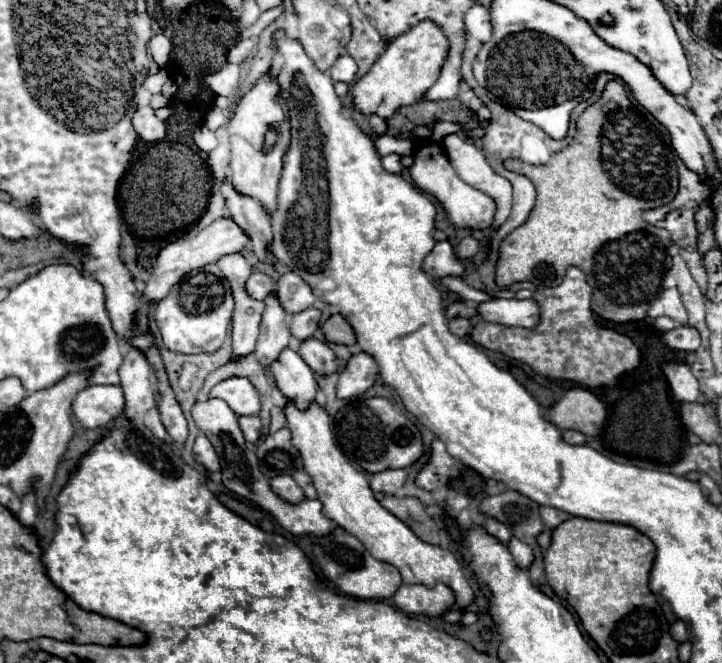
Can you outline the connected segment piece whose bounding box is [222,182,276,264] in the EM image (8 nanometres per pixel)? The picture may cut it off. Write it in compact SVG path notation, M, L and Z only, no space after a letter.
M230 182L222 184L222 196L226 198L228 210L232 214L232 220L244 230L244 234L252 242L252 252L258 258L258 262L270 262L274 264L274 256L270 254L270 242L272 242L272 228L270 228L270 216L262 210L262 206L248 198L238 194Z

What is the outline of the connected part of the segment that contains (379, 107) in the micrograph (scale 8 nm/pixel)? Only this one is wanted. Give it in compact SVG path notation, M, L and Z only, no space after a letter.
M418 22L408 32L394 38L388 50L374 62L372 70L356 82L356 86L352 88L354 108L362 114L378 114L388 120L400 106L410 106L418 102L440 76L442 64L448 58L448 48L450 42L436 22Z

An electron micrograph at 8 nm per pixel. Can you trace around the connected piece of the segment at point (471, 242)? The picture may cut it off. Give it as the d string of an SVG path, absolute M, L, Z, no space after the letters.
M466 236L466 238L462 238L460 244L458 244L458 258L460 258L460 260L468 260L468 258L472 258L478 250L480 250L480 242L478 242L476 238L472 238L472 236Z

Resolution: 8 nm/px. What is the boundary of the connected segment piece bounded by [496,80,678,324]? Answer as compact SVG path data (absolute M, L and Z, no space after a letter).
M612 80L606 84L600 100L588 106L578 124L578 138L574 144L554 154L548 164L532 166L522 160L506 160L504 168L532 180L536 188L536 202L528 220L508 234L498 250L496 286L506 288L514 282L532 282L536 286L558 286L566 268L576 266L586 274L594 292L594 312L604 320L618 324L644 320L650 304L662 290L666 250L670 248L670 232L650 226L642 218L642 208L658 208L668 204L678 192L678 172L674 154L666 146L662 132L652 120L642 114L628 98L624 82Z

